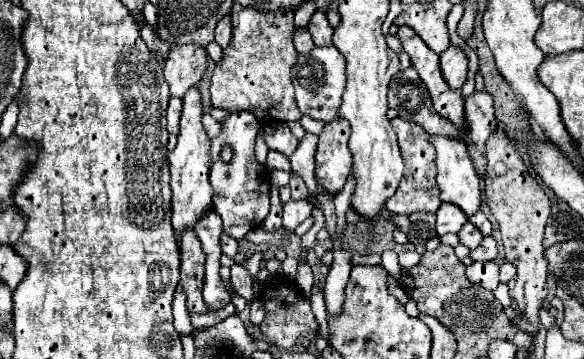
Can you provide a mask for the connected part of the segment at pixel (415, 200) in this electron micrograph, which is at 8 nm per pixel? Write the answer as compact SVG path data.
M392 118L390 124L398 136L400 152L406 162L406 172L402 184L398 186L398 192L386 202L386 208L396 214L412 214L418 210L436 212L440 208L440 200L438 200L438 186L436 186L436 152L434 146L430 144L430 136L422 132L422 128L418 128L416 124L410 124L400 118Z

